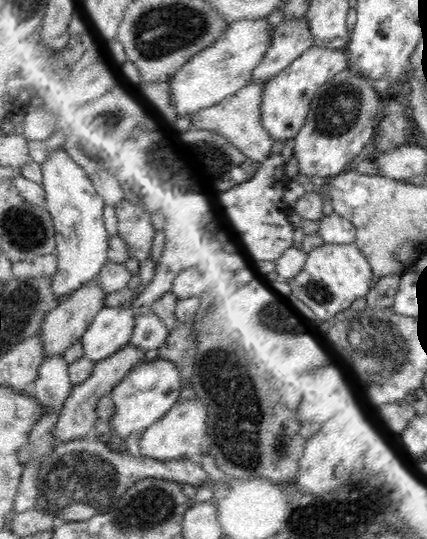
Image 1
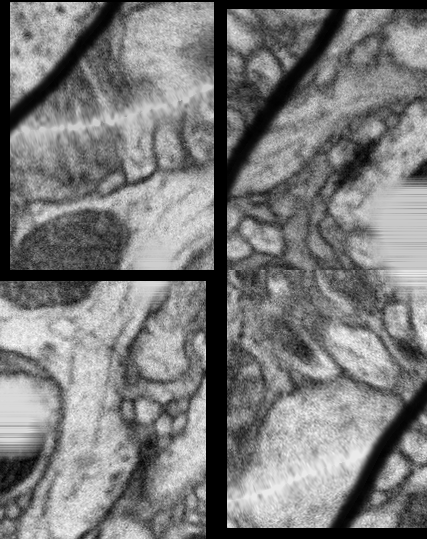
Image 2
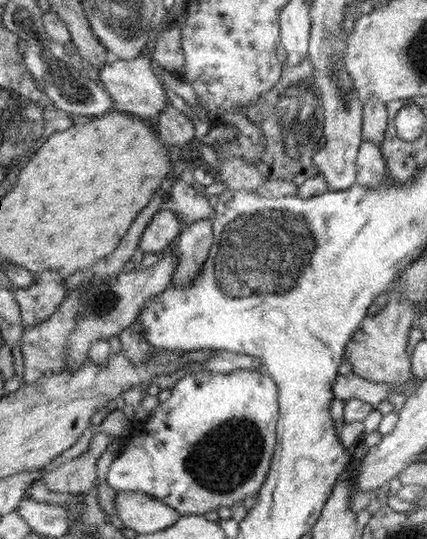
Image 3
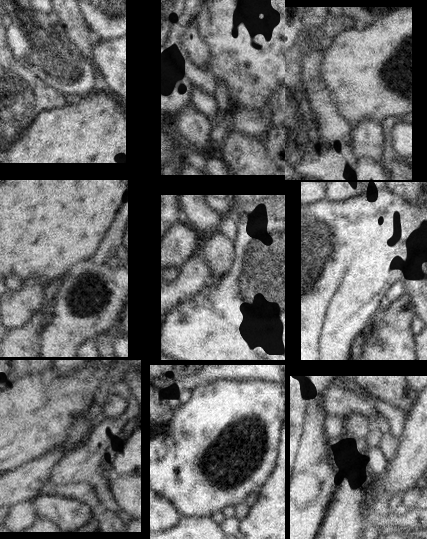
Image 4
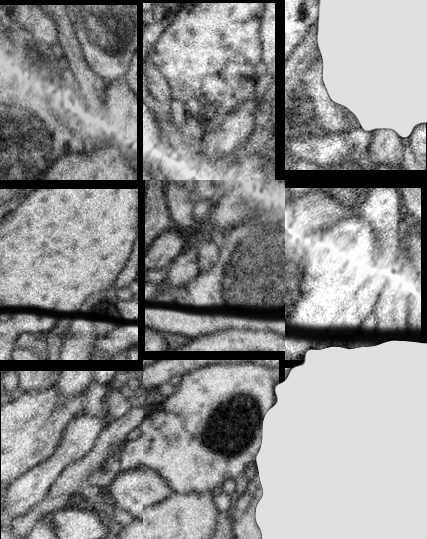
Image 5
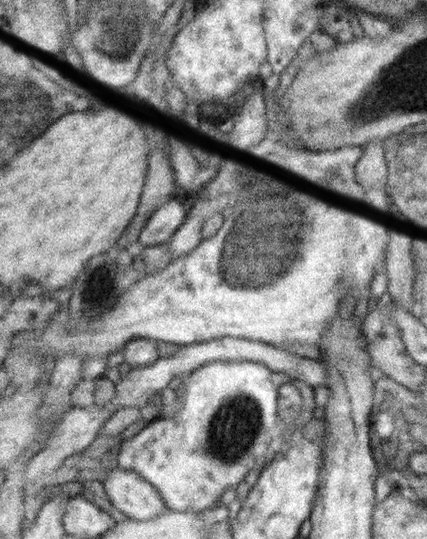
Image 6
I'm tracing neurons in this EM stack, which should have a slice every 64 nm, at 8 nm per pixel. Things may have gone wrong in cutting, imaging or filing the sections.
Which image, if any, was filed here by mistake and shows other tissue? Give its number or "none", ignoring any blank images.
1

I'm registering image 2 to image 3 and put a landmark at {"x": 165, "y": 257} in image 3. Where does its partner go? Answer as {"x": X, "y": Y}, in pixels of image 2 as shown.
{"x": 395, "y": 496}

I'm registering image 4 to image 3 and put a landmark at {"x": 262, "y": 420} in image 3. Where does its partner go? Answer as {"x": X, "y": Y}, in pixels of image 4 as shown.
{"x": 270, "y": 424}

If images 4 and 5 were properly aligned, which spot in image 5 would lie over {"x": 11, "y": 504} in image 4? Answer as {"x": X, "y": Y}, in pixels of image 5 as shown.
{"x": 8, "y": 520}

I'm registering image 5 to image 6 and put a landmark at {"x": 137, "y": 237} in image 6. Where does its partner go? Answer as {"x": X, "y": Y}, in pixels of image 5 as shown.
{"x": 133, "y": 278}

